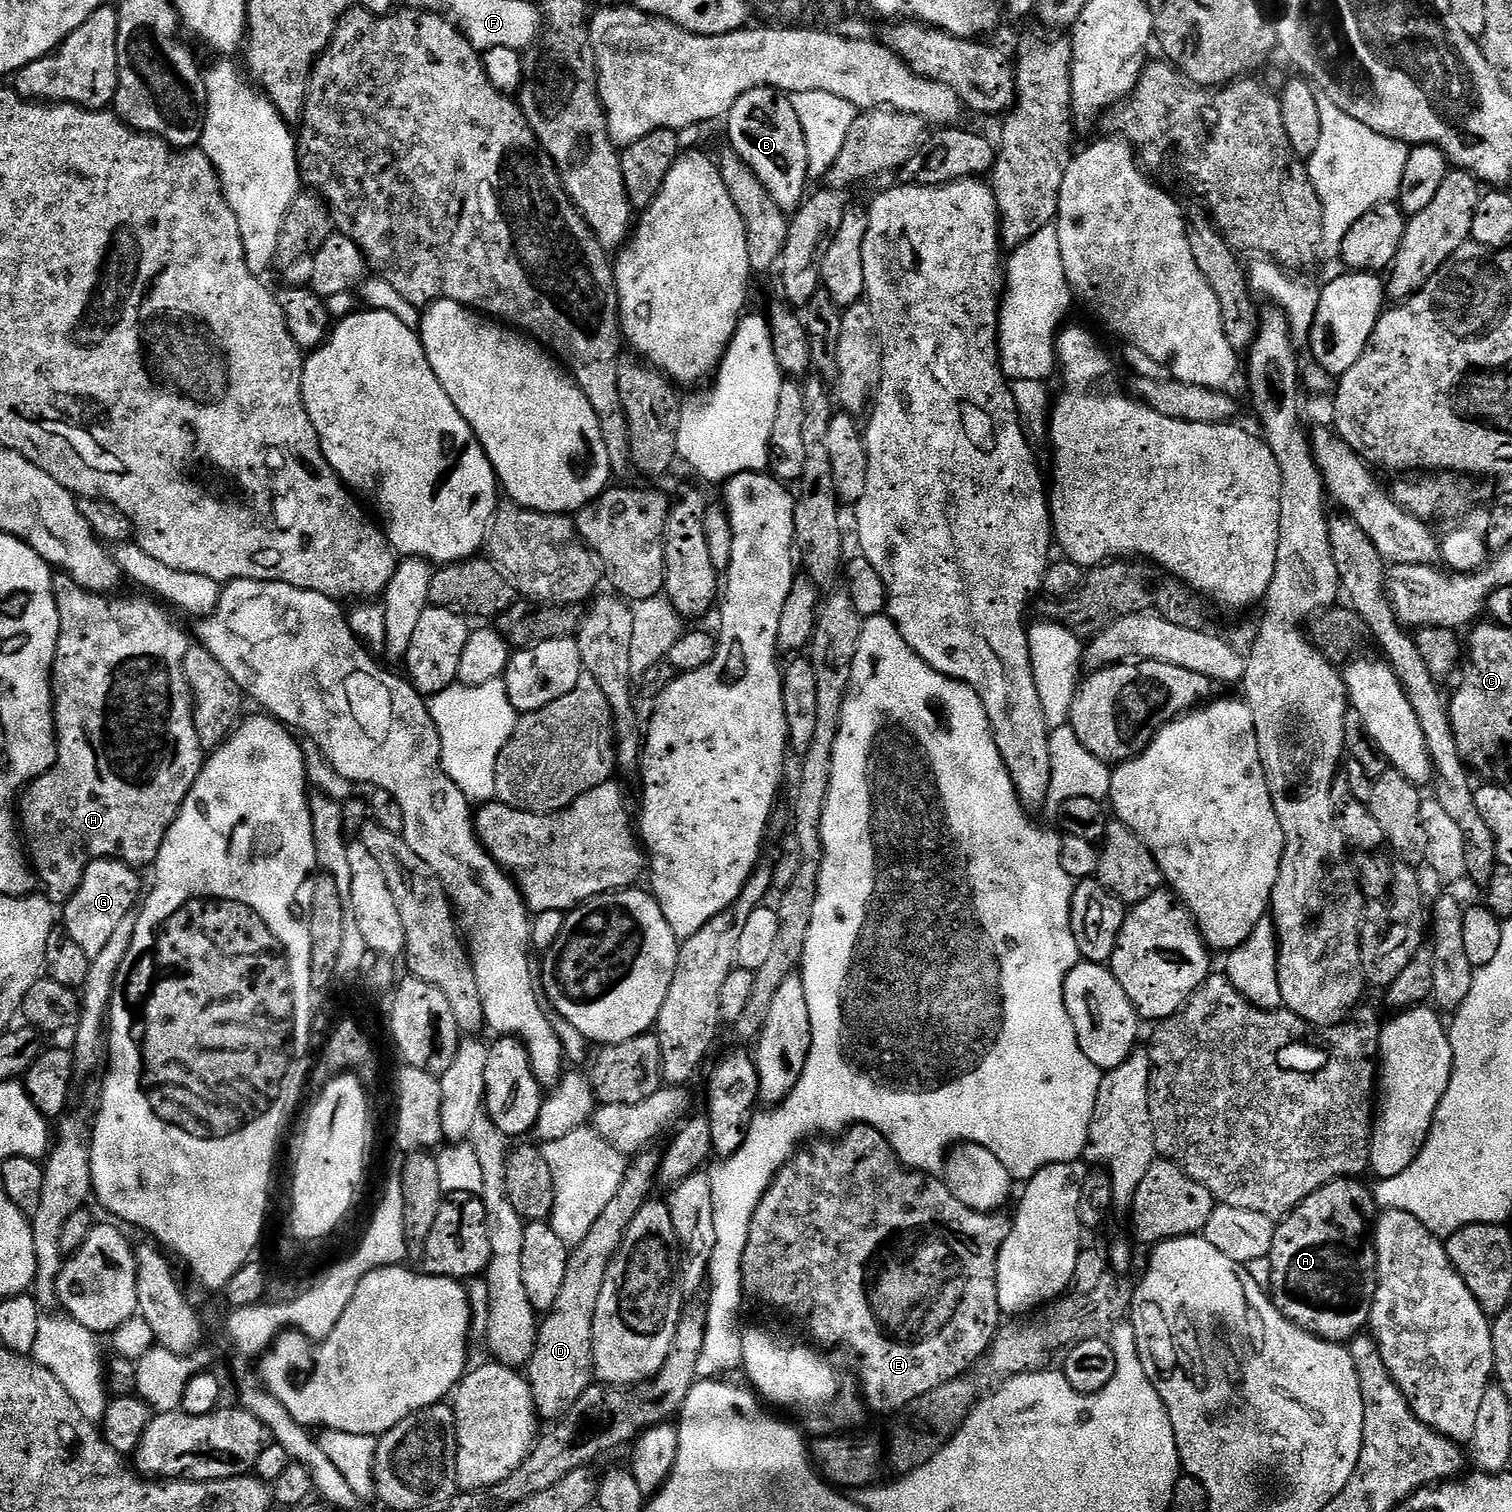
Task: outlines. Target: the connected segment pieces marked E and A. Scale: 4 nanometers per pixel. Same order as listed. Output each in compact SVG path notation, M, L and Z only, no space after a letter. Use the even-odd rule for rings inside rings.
M853 1124L835 1138L816 1138L805 1143L792 1157L776 1171L771 1186L758 1202L750 1230L746 1238L746 1250L742 1254L739 1283L752 1300L793 1316L814 1339L817 1345L828 1348L849 1348L860 1363L858 1388L869 1409L876 1412L895 1414L902 1411L914 1398L942 1386L946 1382L963 1377L964 1372L976 1359L991 1349L992 1337L1002 1324L1002 1313L996 1289L996 1263L1002 1250L1002 1242L1012 1229L1012 1221L1004 1214L975 1212L964 1208L954 1194L944 1185L943 1179L932 1174L913 1172L898 1158L892 1142L874 1130L869 1124Z
M1356 1178L1330 1182L1326 1186L1314 1190L1314 1194L1306 1197L1295 1210L1289 1212L1276 1225L1276 1233L1274 1234L1274 1242L1270 1253L1272 1259L1272 1273L1270 1274L1270 1282L1272 1283L1270 1289L1270 1296L1272 1296L1271 1307L1279 1310L1291 1324L1298 1326L1304 1332L1309 1332L1312 1336L1317 1336L1319 1340L1351 1341L1365 1331L1368 1315L1372 1313L1372 1303L1376 1293L1376 1250L1374 1247L1374 1224L1372 1219L1377 1215L1378 1205L1373 1193L1369 1189L1367 1192L1360 1183L1361 1181Z

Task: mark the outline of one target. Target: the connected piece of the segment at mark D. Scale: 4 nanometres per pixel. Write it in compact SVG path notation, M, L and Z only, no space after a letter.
M656 1150L637 1152L628 1162L628 1169L618 1186L618 1192L598 1214L590 1234L569 1251L566 1278L562 1290L549 1312L543 1313L536 1334L536 1349L526 1365L526 1379L541 1421L555 1422L576 1408L578 1398L594 1383L594 1310L598 1310L598 1294L606 1282L606 1270L624 1237L624 1231L634 1222L634 1214L642 1210L649 1199L648 1191L658 1176L661 1153Z

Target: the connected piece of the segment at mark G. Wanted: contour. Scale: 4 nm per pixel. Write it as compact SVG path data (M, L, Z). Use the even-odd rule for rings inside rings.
M95 860L90 862L90 866L86 866L78 890L69 898L67 904L63 905L62 927L68 931L70 938L74 938L74 942L78 942L81 950L86 950L89 958L102 954L102 949L106 942L110 942L118 922L133 915L141 899L140 880L136 876L139 876L137 869L122 863L121 860Z

